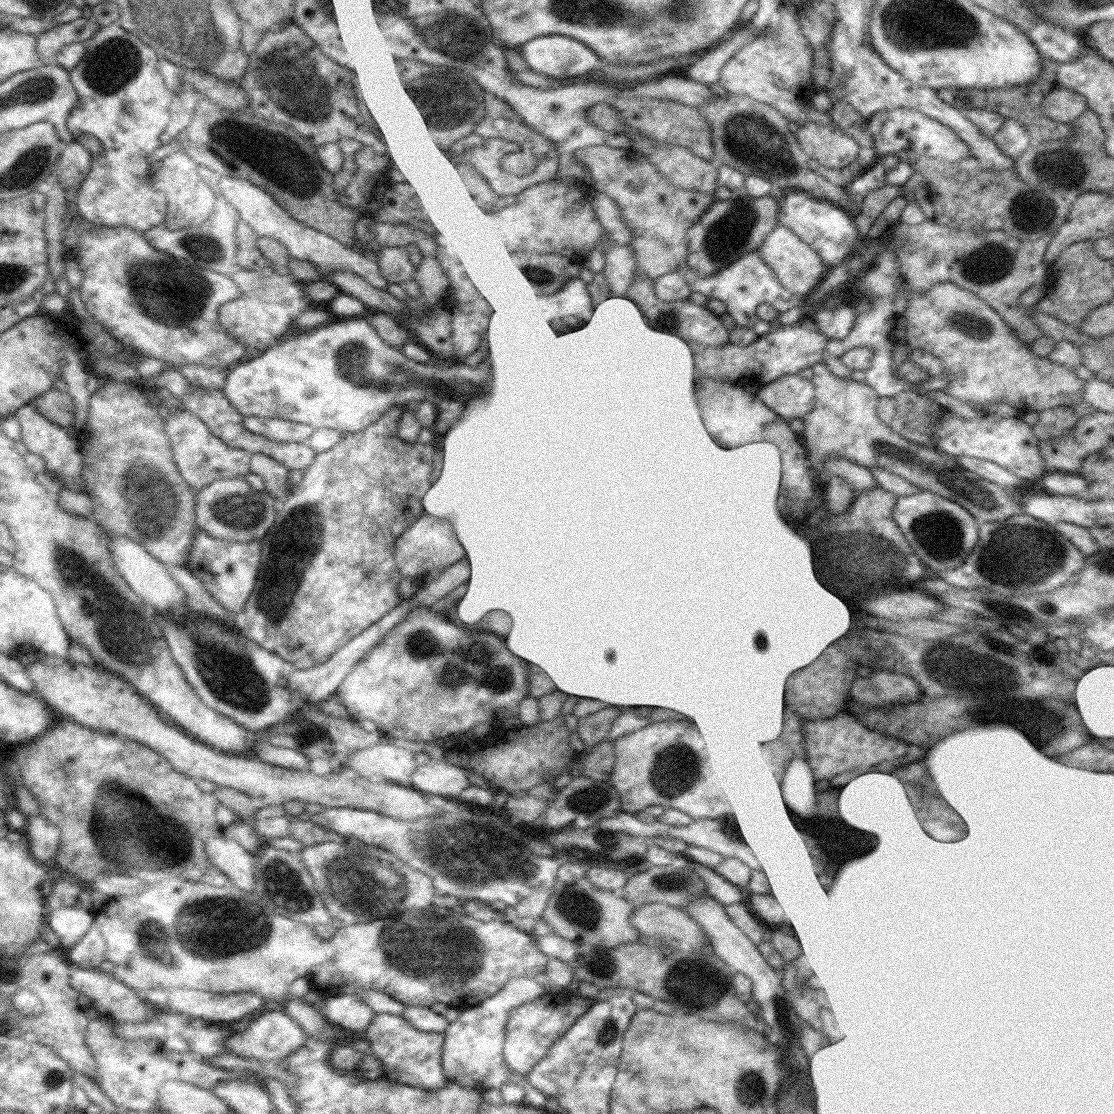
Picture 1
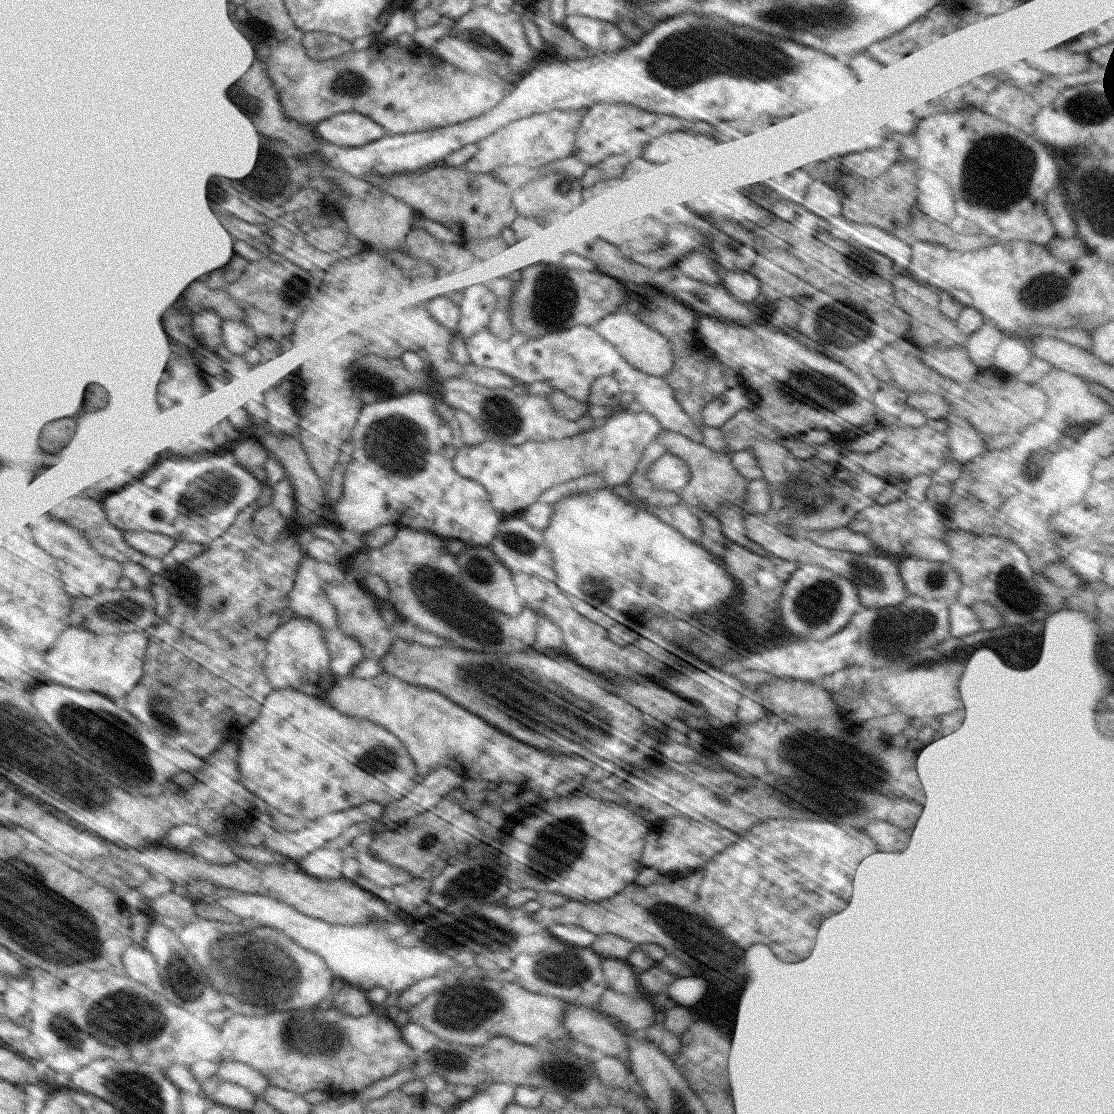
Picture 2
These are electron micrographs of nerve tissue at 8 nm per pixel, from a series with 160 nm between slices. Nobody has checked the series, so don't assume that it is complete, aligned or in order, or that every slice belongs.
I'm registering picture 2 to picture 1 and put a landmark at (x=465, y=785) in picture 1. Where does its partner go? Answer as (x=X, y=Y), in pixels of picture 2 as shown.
(x=363, y=868)

